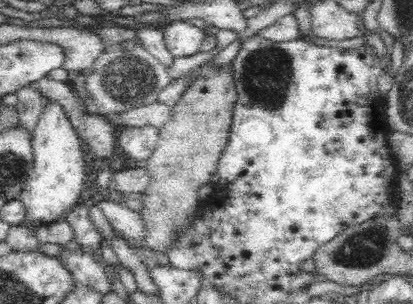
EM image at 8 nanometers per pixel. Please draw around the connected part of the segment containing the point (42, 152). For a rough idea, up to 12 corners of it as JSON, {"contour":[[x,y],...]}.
{"contour":[[57,100],[32,131],[35,166],[18,198],[33,225],[86,192],[82,141]]}

